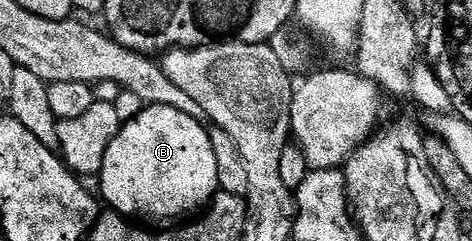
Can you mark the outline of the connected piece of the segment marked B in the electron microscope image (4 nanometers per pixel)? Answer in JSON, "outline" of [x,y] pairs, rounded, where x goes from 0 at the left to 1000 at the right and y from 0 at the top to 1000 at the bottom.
{"outline":[[[309,440],[278,506],[273,494],[261,519],[237,598],[229,598],[212,726],[216,805],[231,867],[269,913],[377,905],[383,888],[409,892],[443,842],[464,793],[458,647],[449,635],[443,535],[428,527],[411,485],[409,469],[392,473],[362,440]]]}

